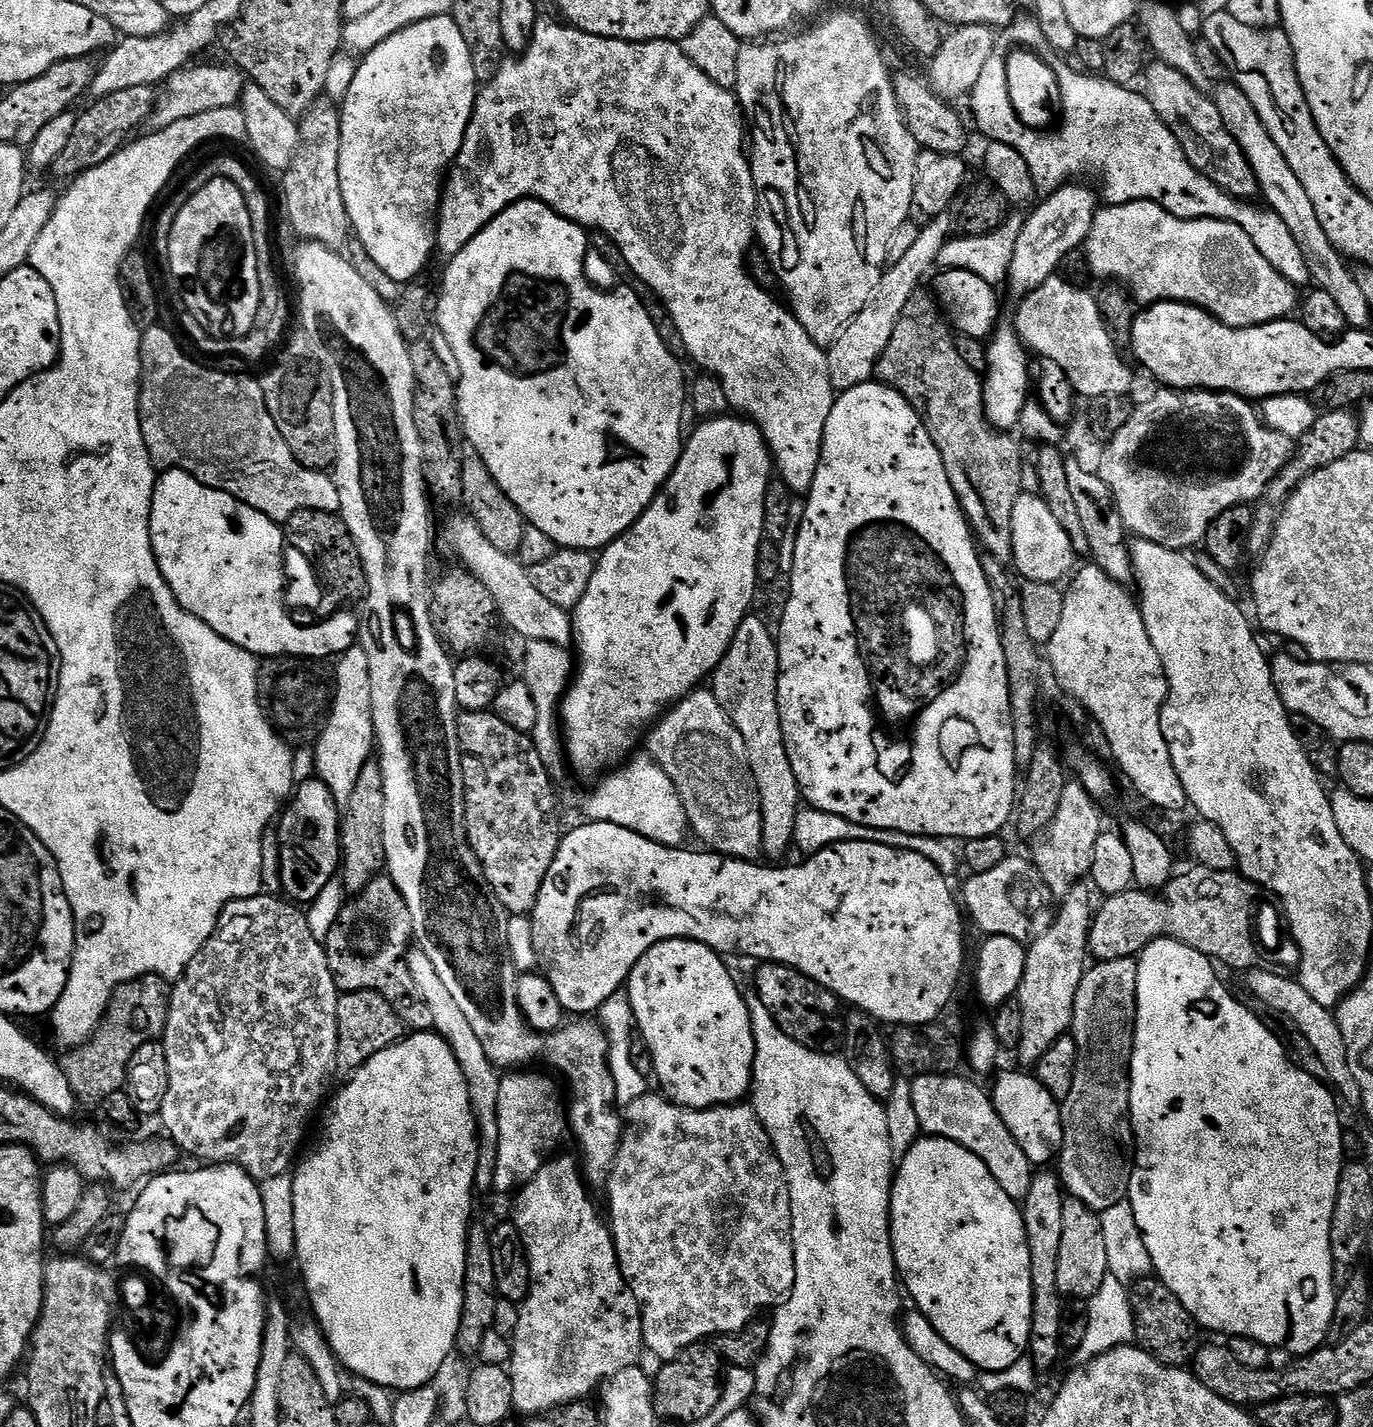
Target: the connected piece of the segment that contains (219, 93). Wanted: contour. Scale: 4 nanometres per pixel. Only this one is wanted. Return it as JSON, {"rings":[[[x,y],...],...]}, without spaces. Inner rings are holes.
{"rings":[[[200,64],[179,68],[169,80],[164,81],[156,97],[156,105],[146,124],[151,131],[157,132],[182,118],[194,118],[194,114],[206,114],[206,110],[234,108],[241,103],[246,87],[246,77],[239,68],[227,66],[219,68],[216,64]]]}

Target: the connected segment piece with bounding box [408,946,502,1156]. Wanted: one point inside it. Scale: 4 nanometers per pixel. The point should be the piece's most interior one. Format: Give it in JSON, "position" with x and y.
{"position":[482,1077]}

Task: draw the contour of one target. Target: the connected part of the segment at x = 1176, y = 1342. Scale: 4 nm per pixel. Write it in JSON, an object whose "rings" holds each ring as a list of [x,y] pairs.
{"rings":[[[1145,1279],[1137,1288],[1140,1289],[1134,1292],[1135,1300],[1132,1306],[1132,1317],[1136,1323],[1135,1343],[1169,1368],[1191,1365],[1196,1358],[1196,1351],[1202,1346],[1202,1332],[1196,1319],[1159,1279]]]}

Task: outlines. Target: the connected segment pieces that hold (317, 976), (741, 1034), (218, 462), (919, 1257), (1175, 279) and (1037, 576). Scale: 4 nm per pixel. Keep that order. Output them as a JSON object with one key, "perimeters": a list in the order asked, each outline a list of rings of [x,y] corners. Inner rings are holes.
{"perimeters":[[[[261,894],[245,900],[235,900],[224,907],[220,916],[220,927],[206,942],[206,946],[196,955],[194,962],[186,966],[186,970],[175,981],[168,1002],[168,1021],[164,1027],[162,1045],[164,1054],[162,1061],[170,1070],[170,1082],[166,1090],[166,1098],[162,1102],[158,1119],[164,1123],[167,1135],[181,1153],[197,1156],[197,1161],[209,1165],[236,1164],[245,1168],[253,1180],[261,1182],[272,1179],[275,1175],[287,1173],[293,1167],[292,1155],[296,1147],[304,1140],[304,1127],[308,1119],[316,1112],[320,1099],[324,1096],[324,1083],[328,1080],[328,1072],[333,1071],[336,1058],[336,1011],[342,995],[334,982],[334,974],[328,965],[328,954],[325,945],[310,934],[308,917],[295,903],[275,900],[275,895]]],[[[663,940],[650,950],[646,950],[642,958],[638,958],[638,962],[632,968],[632,973],[628,976],[626,995],[632,1007],[632,1019],[638,1032],[640,1028],[640,1036],[644,1039],[649,1054],[652,1055],[652,1068],[656,1071],[657,1078],[660,1079],[661,1089],[659,1088],[659,1091],[672,1103],[683,1108],[715,1108],[721,1104],[734,1104],[743,1101],[749,1095],[752,1086],[752,1067],[756,1053],[752,1019],[745,993],[740,993],[740,988],[736,985],[731,970],[724,965],[724,960],[725,957],[721,953],[693,940]]],[[[153,326],[143,329],[140,338],[140,425],[142,426],[142,438],[146,442],[148,456],[152,459],[153,464],[164,470],[180,468],[183,472],[189,472],[191,476],[198,478],[198,482],[202,482],[214,490],[222,490],[234,498],[238,498],[246,506],[250,506],[254,510],[266,514],[266,518],[270,518],[275,524],[281,526],[287,524],[288,519],[294,514],[298,514],[298,510],[322,510],[323,512],[339,513],[340,499],[338,498],[338,486],[335,484],[333,477],[316,473],[314,470],[308,468],[308,466],[296,460],[290,450],[290,446],[286,444],[286,440],[282,438],[282,434],[278,432],[278,427],[270,416],[270,412],[266,406],[266,399],[263,398],[260,380],[256,378],[251,380],[248,376],[235,376],[232,372],[215,372],[212,368],[203,368],[202,365],[195,364],[180,349],[179,342],[166,329],[160,327]]],[[[925,1135],[910,1146],[908,1152],[899,1157],[898,1167],[892,1177],[892,1201],[888,1211],[888,1229],[892,1235],[892,1253],[896,1259],[896,1271],[902,1281],[903,1291],[913,1300],[915,1311],[926,1314],[930,1318],[930,1326],[962,1354],[962,1358],[970,1358],[972,1365],[980,1372],[1001,1372],[1014,1362],[1025,1359],[1030,1338],[1030,1322],[1032,1321],[1032,1279],[1030,1278],[1030,1246],[1026,1242],[1026,1226],[1021,1205],[1010,1198],[1005,1190],[995,1181],[994,1174],[966,1146],[941,1136]]],[[[1135,200],[1129,204],[1113,204],[1101,207],[1097,211],[1094,222],[1090,226],[1090,234],[1083,242],[1083,252],[1085,258],[1088,259],[1088,268],[1094,275],[1101,276],[1101,281],[1115,282],[1127,288],[1132,294],[1132,299],[1140,306],[1157,304],[1163,300],[1176,300],[1179,304],[1193,304],[1196,308],[1209,312],[1214,318],[1218,318],[1231,328],[1253,328],[1259,324],[1269,324],[1275,320],[1291,317],[1298,308],[1297,285],[1290,283],[1282,274],[1278,274],[1278,270],[1274,270],[1274,266],[1270,266],[1270,262],[1266,262],[1266,258],[1262,258],[1262,254],[1258,254],[1258,248],[1254,246],[1254,242],[1250,242],[1250,236],[1246,234],[1246,230],[1242,230],[1242,226],[1229,220],[1183,220],[1149,200]]],[[[1021,491],[1018,502],[1014,502],[1012,515],[1012,564],[1015,571],[1020,571],[1020,576],[1030,582],[1059,585],[1060,579],[1077,567],[1076,560],[1078,554],[1072,549],[1072,539],[1066,530],[1062,530],[1058,518],[1050,514],[1050,506],[1044,497],[1035,492]]]]}

